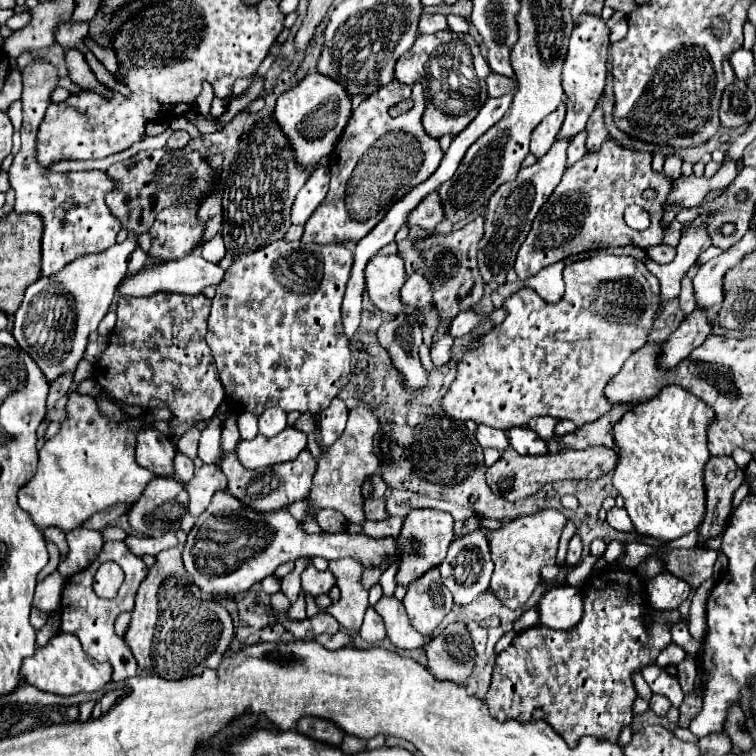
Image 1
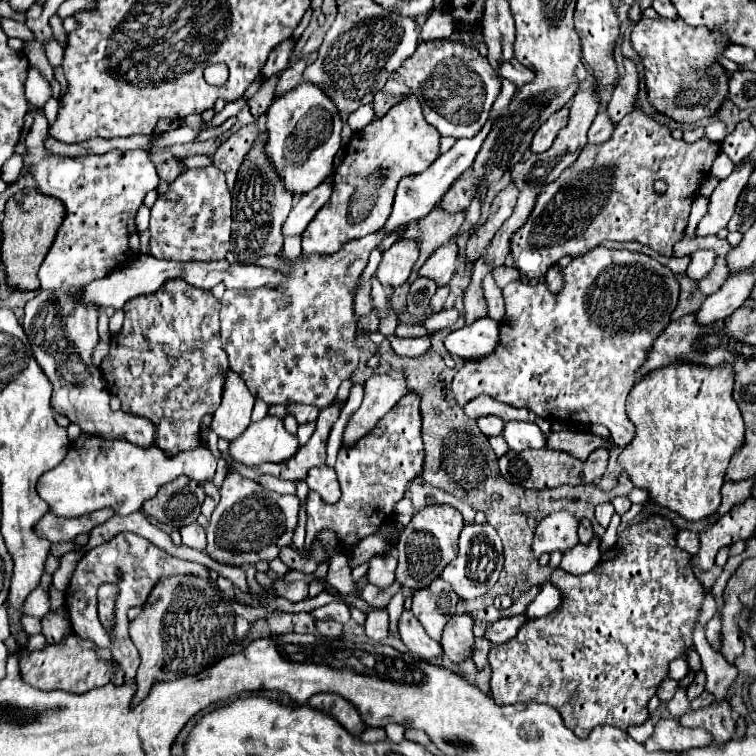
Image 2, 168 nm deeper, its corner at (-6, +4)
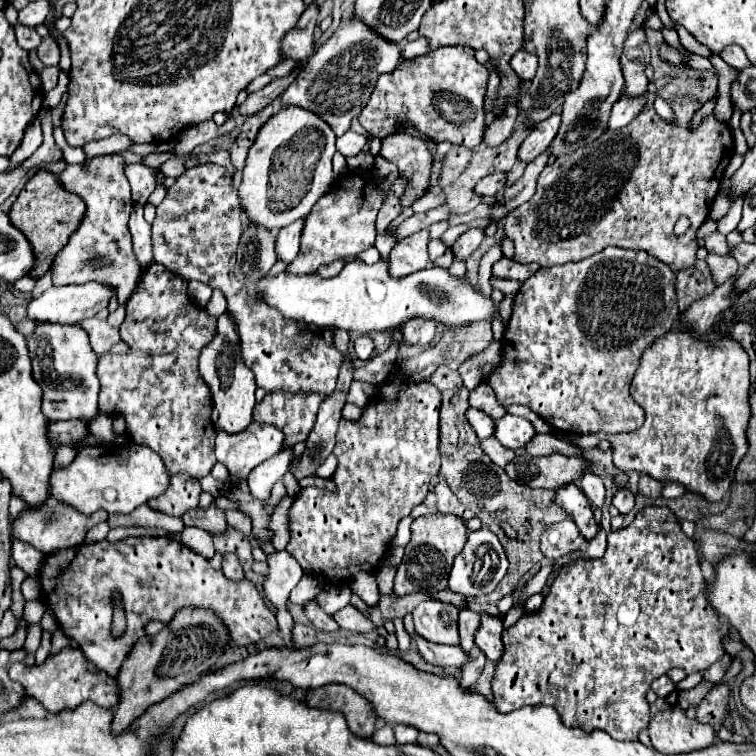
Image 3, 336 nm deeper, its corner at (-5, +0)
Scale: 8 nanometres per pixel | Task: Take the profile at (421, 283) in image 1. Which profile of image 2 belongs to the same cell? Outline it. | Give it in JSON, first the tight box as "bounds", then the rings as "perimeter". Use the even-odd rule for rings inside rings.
{"bounds":[419,242,457,286],"perimeter":[[[453,242],[437,248],[421,266],[419,276],[433,280],[437,286],[447,286],[455,274],[455,262],[457,262],[457,244]]]}

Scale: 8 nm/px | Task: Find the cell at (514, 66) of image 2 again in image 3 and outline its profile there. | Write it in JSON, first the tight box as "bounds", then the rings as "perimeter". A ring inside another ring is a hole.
{"bounds":[510,48,538,80],"perimeter":[[[524,48],[520,52],[514,54],[514,58],[510,60],[510,66],[516,70],[516,74],[522,78],[522,80],[532,80],[532,76],[536,74],[536,68],[538,68],[538,60],[536,60],[536,54],[532,52],[526,52]]]}

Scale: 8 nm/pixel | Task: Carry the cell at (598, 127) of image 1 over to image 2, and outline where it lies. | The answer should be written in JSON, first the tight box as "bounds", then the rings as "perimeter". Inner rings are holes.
{"bounds":[607,60,637,124],"perimeter":[[[625,60],[625,76],[619,78],[613,96],[607,104],[607,114],[613,124],[617,124],[623,116],[633,112],[635,94],[637,94],[637,70],[631,60]]]}

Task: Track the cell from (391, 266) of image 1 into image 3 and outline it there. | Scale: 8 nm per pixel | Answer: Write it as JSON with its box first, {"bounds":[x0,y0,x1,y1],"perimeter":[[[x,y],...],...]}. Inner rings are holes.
{"bounds":[390,230,428,278],"perimeter":[[[428,230],[400,240],[390,252],[390,276],[402,278],[428,266]]]}

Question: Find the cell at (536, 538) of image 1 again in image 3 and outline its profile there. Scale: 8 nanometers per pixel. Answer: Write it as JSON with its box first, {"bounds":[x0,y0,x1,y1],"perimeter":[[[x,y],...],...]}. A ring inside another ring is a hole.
{"bounds":[542,518,586,562],"perimeter":[[[570,518],[548,526],[546,532],[542,534],[542,554],[550,562],[554,562],[574,550],[582,550],[584,546],[586,546],[586,540]]]}

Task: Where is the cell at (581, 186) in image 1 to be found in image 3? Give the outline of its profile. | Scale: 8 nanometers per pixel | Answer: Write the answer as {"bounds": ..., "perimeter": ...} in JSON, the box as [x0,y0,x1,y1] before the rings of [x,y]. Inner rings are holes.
{"bounds":[504,94,734,272],"perimeter":[[[648,94],[648,102],[644,106],[644,110],[638,114],[636,120],[632,120],[632,124],[624,126],[622,130],[608,130],[604,136],[600,136],[600,140],[594,140],[592,144],[586,144],[584,148],[568,154],[568,156],[560,156],[556,158],[548,168],[544,168],[544,172],[540,174],[538,178],[538,190],[536,194],[524,202],[520,208],[514,208],[508,218],[506,218],[506,224],[504,224],[504,232],[514,240],[516,244],[516,254],[514,258],[522,264],[530,264],[530,262],[536,262],[540,266],[558,266],[558,264],[566,264],[566,262],[578,262],[578,260],[584,260],[584,258],[590,258],[592,254],[604,250],[606,246],[618,246],[618,248],[636,248],[636,250],[646,250],[650,256],[662,260],[664,264],[668,264],[672,268],[672,272],[680,272],[684,268],[690,268],[694,262],[696,262],[696,252],[698,252],[698,242],[696,242],[696,230],[700,228],[700,224],[708,218],[708,208],[712,206],[712,200],[716,198],[718,190],[720,190],[720,180],[724,176],[724,168],[728,166],[732,154],[734,154],[734,136],[732,136],[732,130],[726,122],[720,122],[716,120],[714,114],[706,116],[700,126],[696,130],[690,130],[690,120],[692,116],[702,108],[702,102],[698,98],[690,98],[690,96],[676,96],[672,106],[680,106],[680,122],[666,122],[662,120],[656,110],[654,110],[654,94]],[[680,216],[688,216],[692,226],[686,234],[678,236],[674,234],[674,224]]]}

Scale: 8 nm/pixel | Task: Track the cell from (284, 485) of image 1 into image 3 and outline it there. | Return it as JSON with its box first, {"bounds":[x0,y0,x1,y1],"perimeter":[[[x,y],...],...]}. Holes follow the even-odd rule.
{"bounds":[292,358,352,478],"perimeter":[[[344,358],[340,366],[340,374],[336,380],[336,392],[332,396],[326,396],[320,404],[316,424],[308,436],[310,442],[306,442],[306,452],[302,458],[292,466],[296,478],[304,478],[316,472],[316,468],[332,454],[334,450],[334,440],[336,440],[336,428],[340,422],[340,410],[346,402],[346,394],[352,382],[352,360]]]}

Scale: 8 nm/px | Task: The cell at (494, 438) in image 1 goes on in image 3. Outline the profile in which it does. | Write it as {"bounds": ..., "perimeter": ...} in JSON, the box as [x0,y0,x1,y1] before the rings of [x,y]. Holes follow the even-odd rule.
{"bounds":[466,408,494,440],"perimeter":[[[468,408],[468,412],[466,412],[466,418],[468,418],[470,426],[474,428],[474,432],[478,434],[478,438],[480,438],[480,440],[484,440],[484,438],[490,438],[490,436],[494,434],[494,420],[492,420],[488,414],[484,414],[482,410]]]}

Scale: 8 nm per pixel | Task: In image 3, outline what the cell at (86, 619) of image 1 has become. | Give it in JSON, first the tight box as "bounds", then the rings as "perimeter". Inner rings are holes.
{"bounds":[38,536,278,676],"perimeter":[[[168,536],[124,538],[118,542],[102,540],[96,544],[80,544],[76,548],[70,548],[68,552],[54,552],[52,556],[44,558],[42,568],[38,572],[38,580],[40,580],[40,600],[48,610],[52,610],[62,632],[74,638],[80,644],[80,650],[86,654],[86,658],[92,660],[100,670],[108,672],[110,676],[118,674],[120,664],[124,662],[128,652],[142,636],[146,636],[144,634],[146,624],[154,620],[168,624],[174,618],[174,614],[186,606],[212,610],[228,628],[230,646],[248,646],[278,630],[274,612],[266,606],[264,598],[248,578],[228,580],[224,572],[214,570],[206,558],[202,558],[182,542]],[[112,590],[120,592],[122,608],[128,610],[128,626],[120,638],[112,634],[112,614],[114,614]]]}

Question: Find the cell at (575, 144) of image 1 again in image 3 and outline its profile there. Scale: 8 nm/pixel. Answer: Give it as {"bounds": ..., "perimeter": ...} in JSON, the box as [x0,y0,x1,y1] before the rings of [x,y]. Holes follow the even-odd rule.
{"bounds":[608,96,646,130],"perimeter":[[[622,96],[614,108],[612,108],[612,114],[610,114],[610,120],[608,120],[608,128],[610,130],[616,130],[616,128],[624,128],[626,124],[630,124],[644,108],[646,104],[646,98],[644,96],[638,96],[638,98],[628,98],[628,96]]]}

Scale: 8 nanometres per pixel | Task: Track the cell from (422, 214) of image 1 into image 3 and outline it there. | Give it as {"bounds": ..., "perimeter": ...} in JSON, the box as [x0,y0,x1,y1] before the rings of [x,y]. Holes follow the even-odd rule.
{"bounds":[476,172,506,196],"perimeter":[[[506,172],[490,174],[476,184],[476,192],[482,196],[496,196],[504,188],[504,184],[506,184]]]}

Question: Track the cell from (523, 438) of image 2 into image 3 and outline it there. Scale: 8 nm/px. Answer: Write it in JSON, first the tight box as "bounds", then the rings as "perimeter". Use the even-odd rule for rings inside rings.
{"bounds":[494,414,536,450],"perimeter":[[[504,414],[494,428],[494,436],[498,438],[498,442],[512,450],[524,448],[534,434],[536,434],[534,426],[526,418],[512,416],[512,414]]]}

